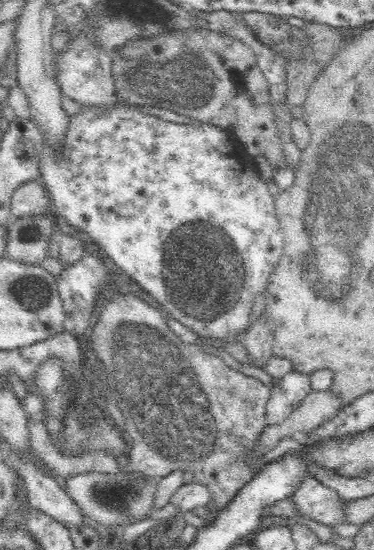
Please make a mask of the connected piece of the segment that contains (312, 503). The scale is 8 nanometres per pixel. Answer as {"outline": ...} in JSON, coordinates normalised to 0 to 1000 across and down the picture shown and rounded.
{"outline":[[[829,860],[802,864],[802,882],[778,904],[797,936],[810,936],[866,955],[930,951],[920,924],[925,911],[866,884]]]}

